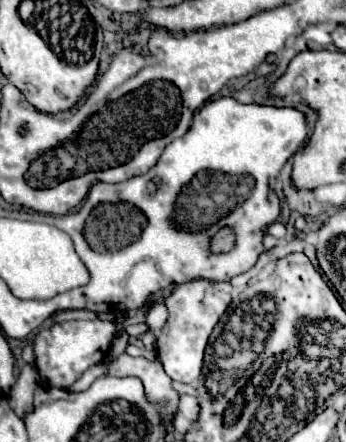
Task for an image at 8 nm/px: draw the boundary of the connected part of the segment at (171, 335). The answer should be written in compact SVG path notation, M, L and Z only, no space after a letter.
M191 280L177 286L165 300L169 318L157 334L157 354L169 378L183 384L195 384L199 380L209 334L231 304L231 292L233 286L229 282L213 284L209 280Z

